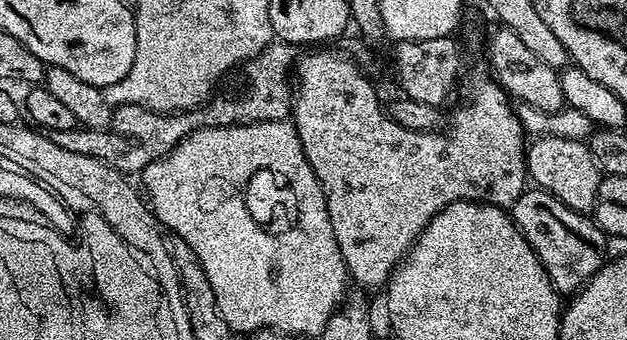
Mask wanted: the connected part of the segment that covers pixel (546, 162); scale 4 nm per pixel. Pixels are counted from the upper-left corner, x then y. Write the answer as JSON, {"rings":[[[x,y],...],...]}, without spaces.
{"rings":[[[546,133],[538,136],[527,148],[527,174],[538,190],[549,192],[569,205],[569,209],[594,212],[601,172],[584,140],[553,137]]]}

